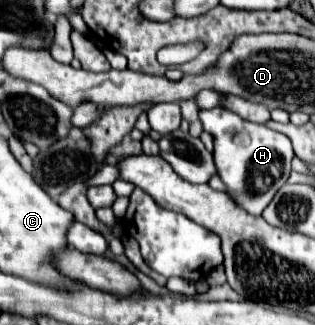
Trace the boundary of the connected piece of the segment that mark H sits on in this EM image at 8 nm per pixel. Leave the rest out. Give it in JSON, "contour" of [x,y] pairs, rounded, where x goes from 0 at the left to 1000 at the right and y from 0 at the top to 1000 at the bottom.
{"contour":[[[711,329],[635,342],[635,372],[648,403],[679,422],[679,495],[698,551],[724,569],[724,600],[787,655],[832,655],[921,538],[921,495],[933,483],[921,428],[844,385],[775,372]]]}

